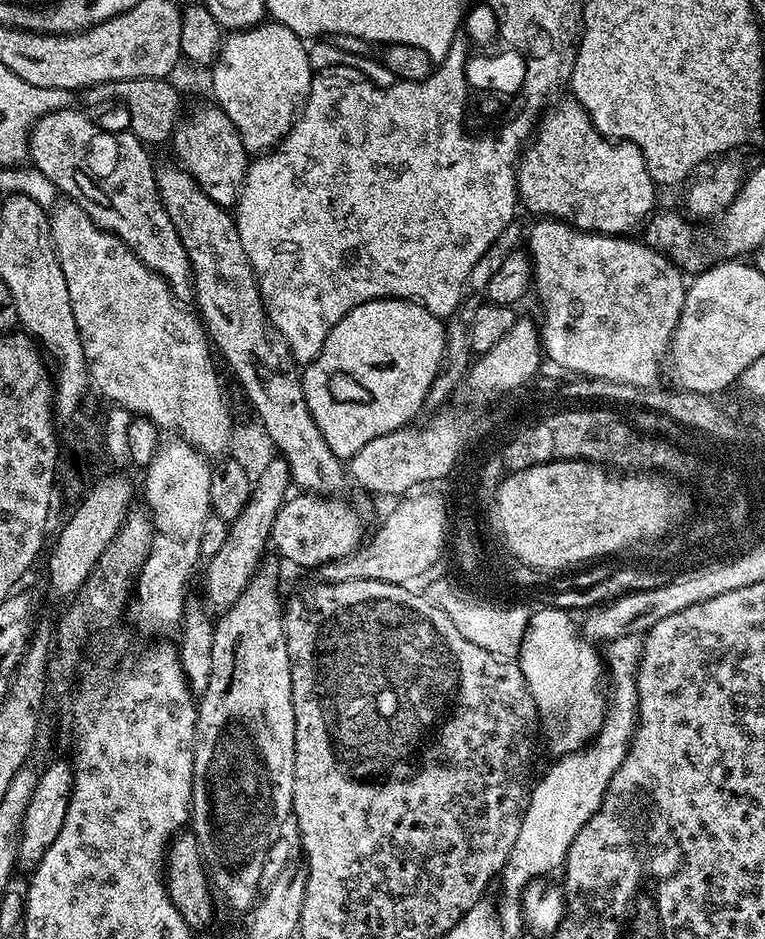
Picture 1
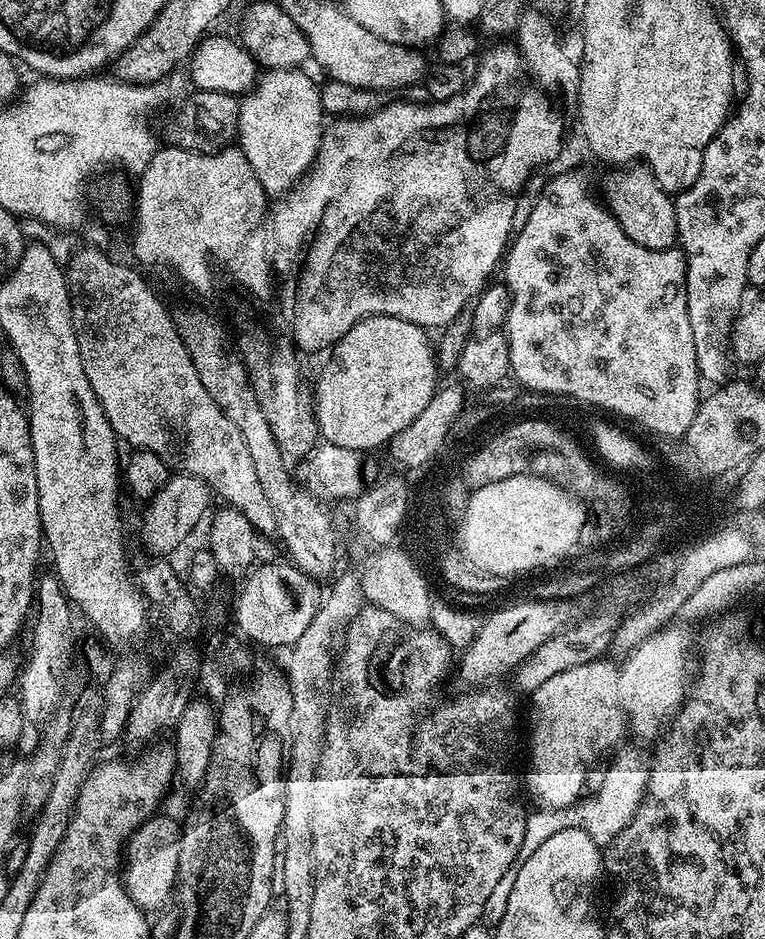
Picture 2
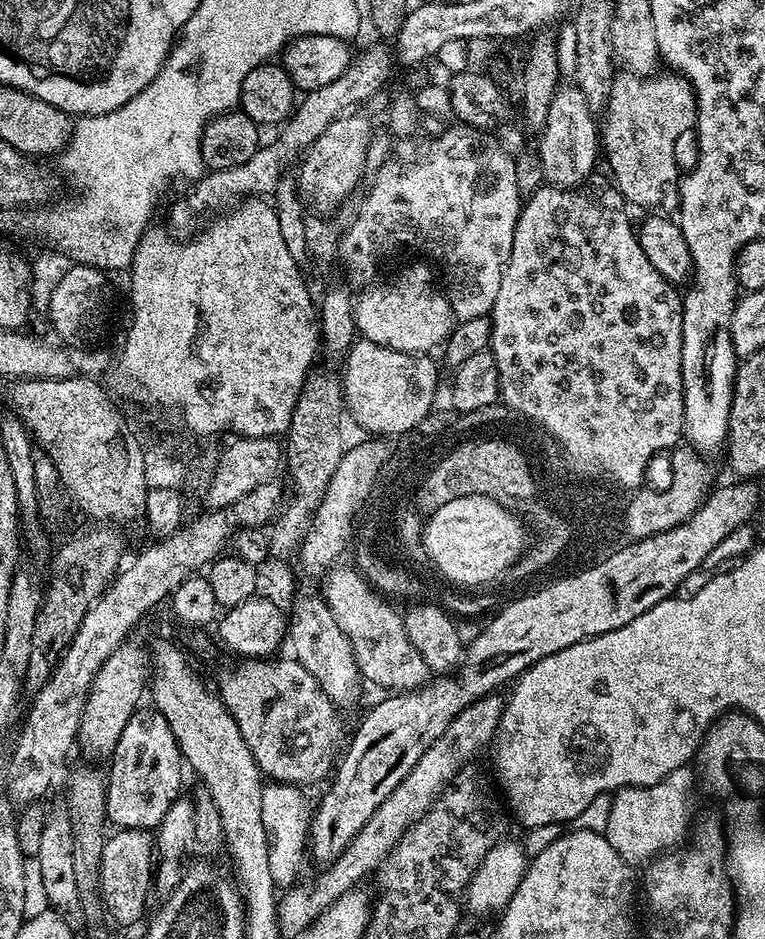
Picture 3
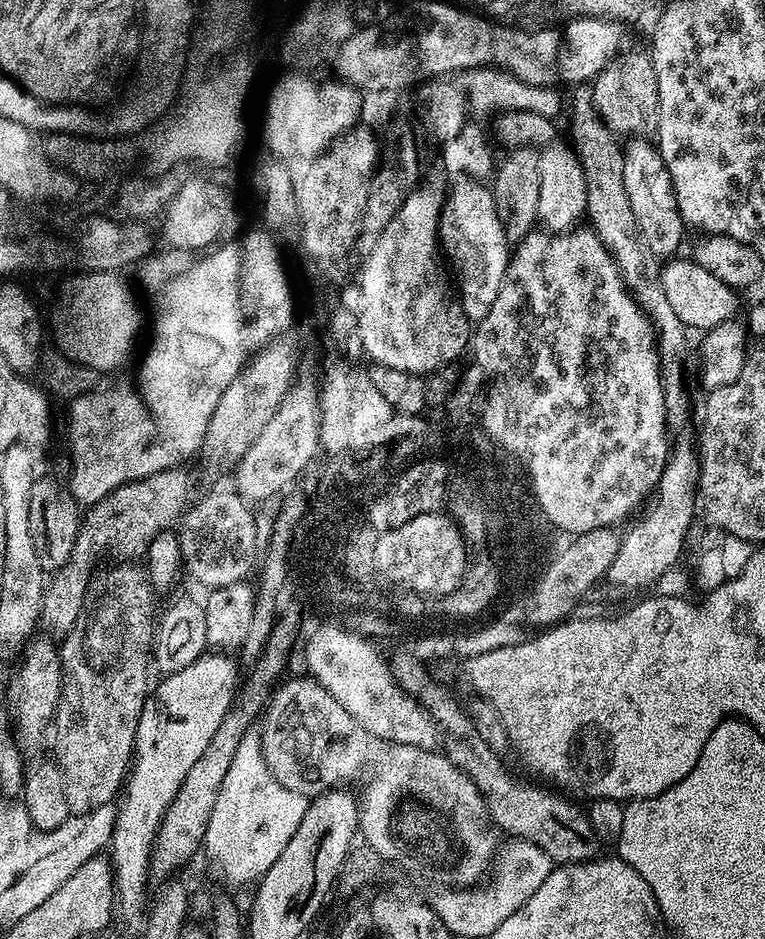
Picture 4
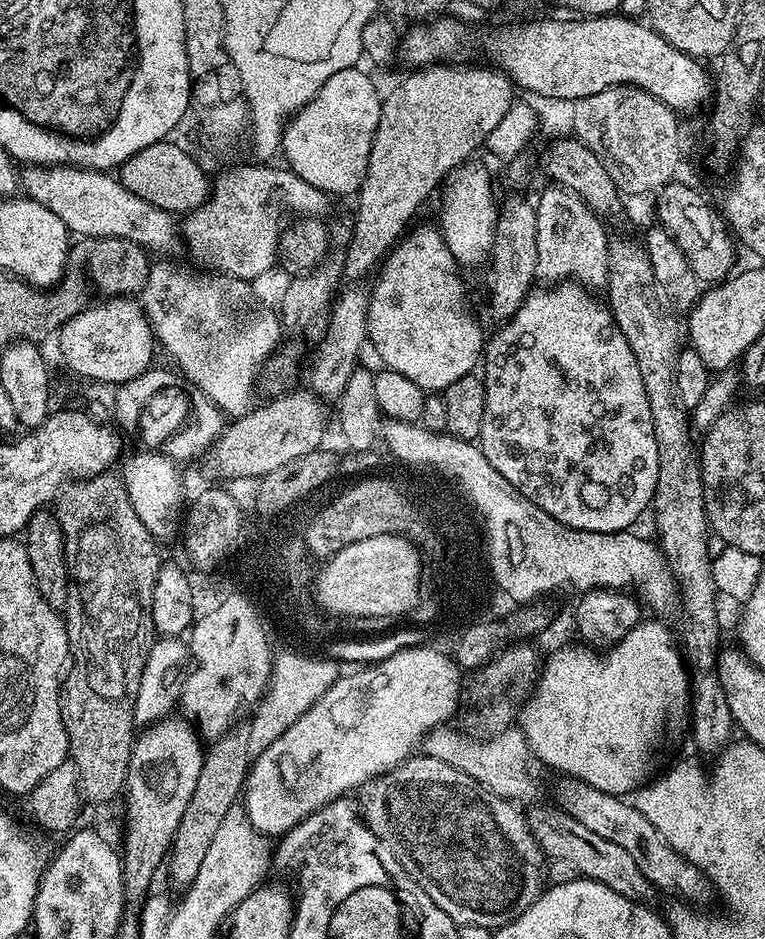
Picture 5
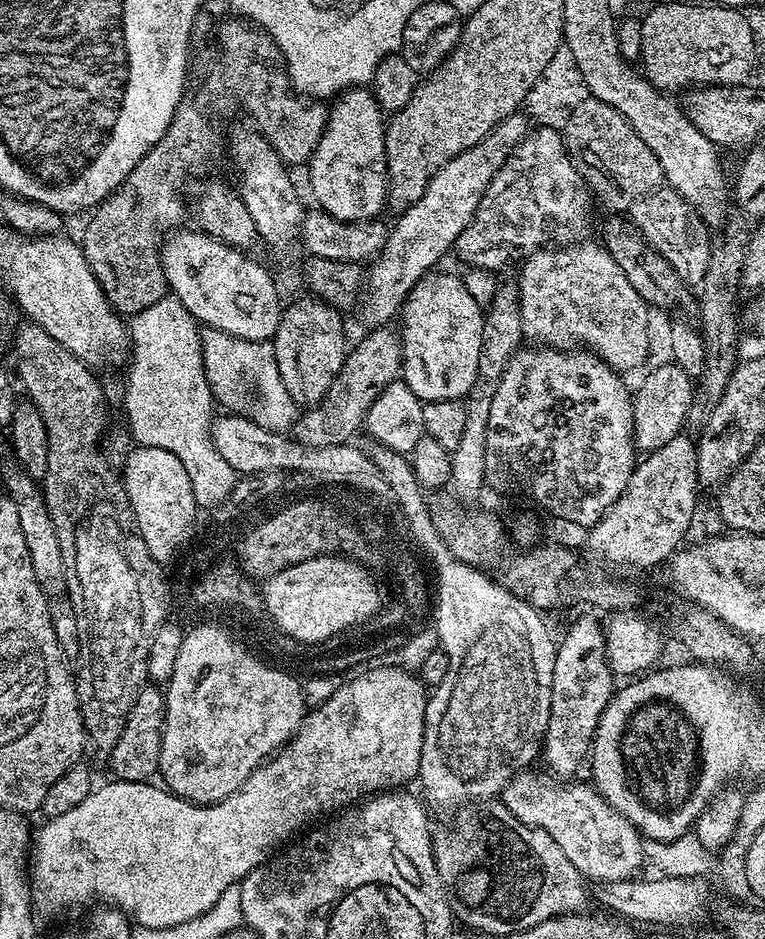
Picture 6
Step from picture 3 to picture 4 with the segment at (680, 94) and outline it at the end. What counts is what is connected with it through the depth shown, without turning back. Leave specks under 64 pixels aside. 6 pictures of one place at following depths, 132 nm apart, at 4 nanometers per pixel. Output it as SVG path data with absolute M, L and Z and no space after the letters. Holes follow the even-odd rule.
M636 138L627 145L624 165L626 166L627 190L630 194L630 206L634 206L634 214L646 242L650 242L650 250L654 250L657 258L672 258L684 244L686 225L680 216L680 207L676 204L676 190L668 173L668 165L660 157L659 147L648 138Z

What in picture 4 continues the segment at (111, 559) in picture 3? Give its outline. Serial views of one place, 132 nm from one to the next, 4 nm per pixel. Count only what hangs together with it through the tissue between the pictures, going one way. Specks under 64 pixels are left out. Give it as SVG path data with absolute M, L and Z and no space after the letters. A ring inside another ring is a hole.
M183 467L167 468L141 480L132 480L83 513L73 552L64 566L51 573L40 603L39 627L45 628L49 637L63 638L84 610L89 595L88 579L100 552L113 552L120 562L139 561L139 556L141 559L147 553L154 537L169 531L181 519L190 504L188 476L184 471Z

